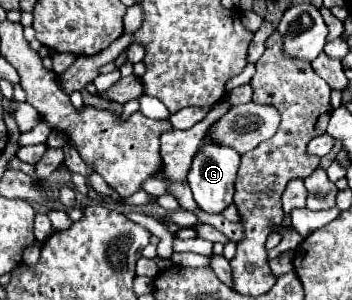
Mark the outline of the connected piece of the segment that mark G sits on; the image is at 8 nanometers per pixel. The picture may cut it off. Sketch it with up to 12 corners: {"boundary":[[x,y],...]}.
{"boundary":[[206,145],[188,171],[206,213],[232,205],[240,155]]}

